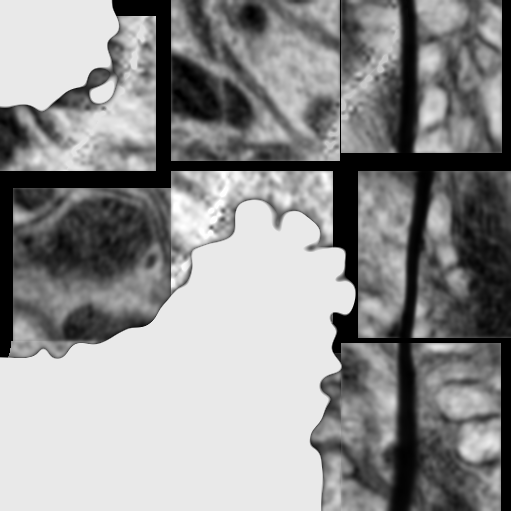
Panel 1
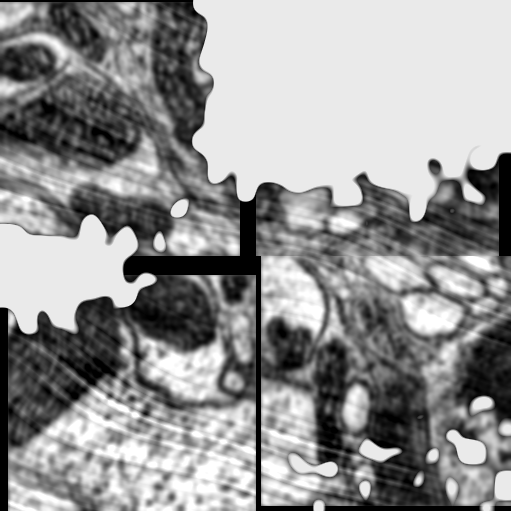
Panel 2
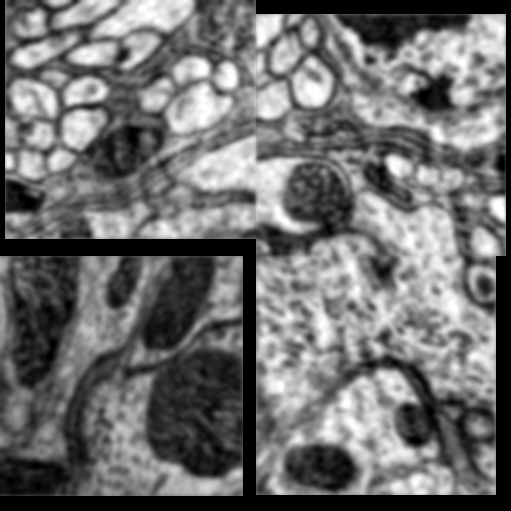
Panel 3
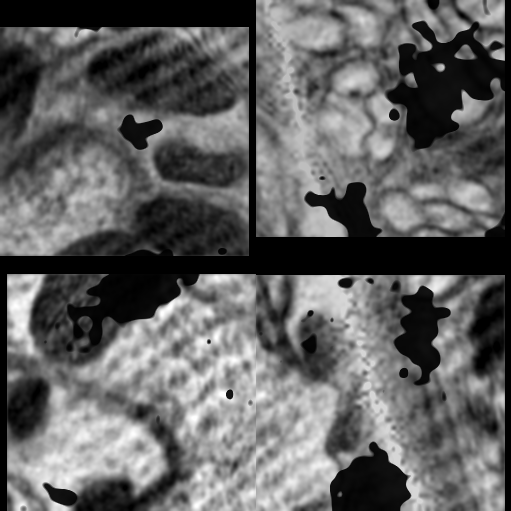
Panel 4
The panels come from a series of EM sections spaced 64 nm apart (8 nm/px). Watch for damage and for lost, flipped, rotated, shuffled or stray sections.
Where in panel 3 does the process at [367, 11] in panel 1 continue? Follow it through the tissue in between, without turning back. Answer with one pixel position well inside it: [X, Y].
[32, 167]

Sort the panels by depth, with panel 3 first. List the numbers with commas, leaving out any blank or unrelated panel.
3, 4, 2, 1

